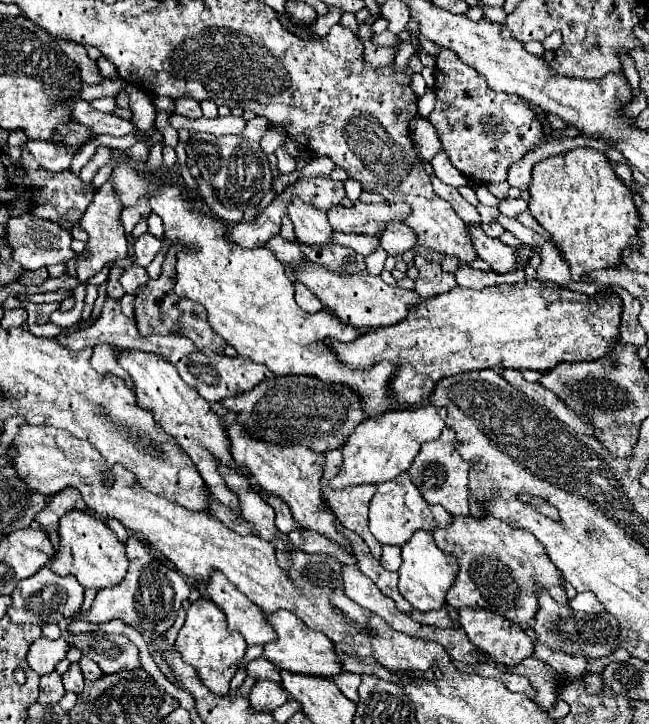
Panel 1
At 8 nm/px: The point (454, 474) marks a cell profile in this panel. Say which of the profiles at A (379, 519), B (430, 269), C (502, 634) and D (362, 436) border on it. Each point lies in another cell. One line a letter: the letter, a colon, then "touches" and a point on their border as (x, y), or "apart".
A: touches (425, 499)
B: apart
C: apart
D: touches (422, 445)

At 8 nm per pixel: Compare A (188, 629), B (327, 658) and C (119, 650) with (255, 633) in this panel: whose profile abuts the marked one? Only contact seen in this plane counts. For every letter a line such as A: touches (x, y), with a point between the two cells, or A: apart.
A: touches (226, 619)
B: touches (273, 629)
C: apart

